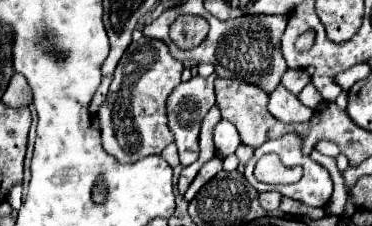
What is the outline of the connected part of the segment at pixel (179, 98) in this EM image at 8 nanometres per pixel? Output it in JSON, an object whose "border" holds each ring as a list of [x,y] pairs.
{"border":[[[215,73],[209,77],[193,77],[187,83],[181,83],[179,87],[175,87],[175,91],[171,93],[169,101],[167,101],[167,115],[169,115],[169,129],[175,135],[175,145],[179,149],[179,159],[181,165],[191,165],[197,157],[199,157],[199,129],[201,129],[201,121],[203,115],[215,105],[215,91],[213,91],[213,81],[215,81]]]}

